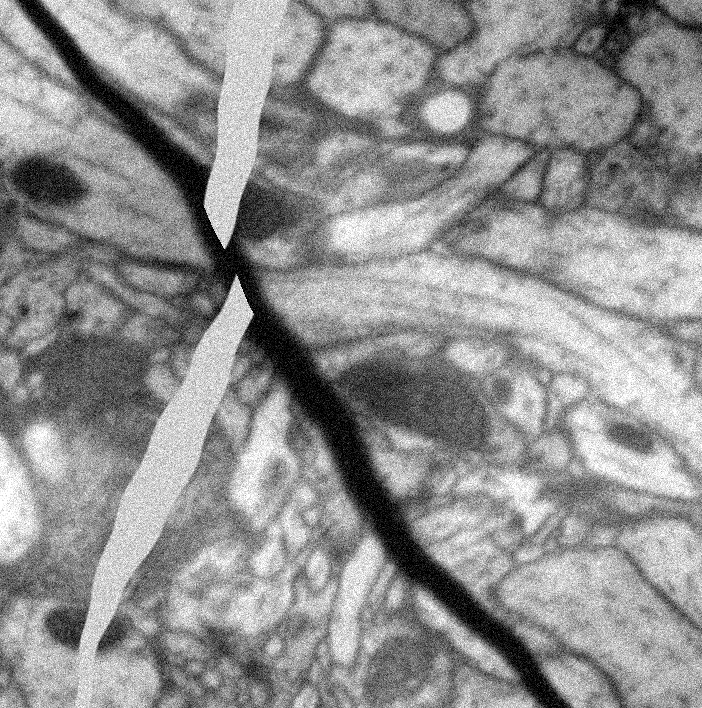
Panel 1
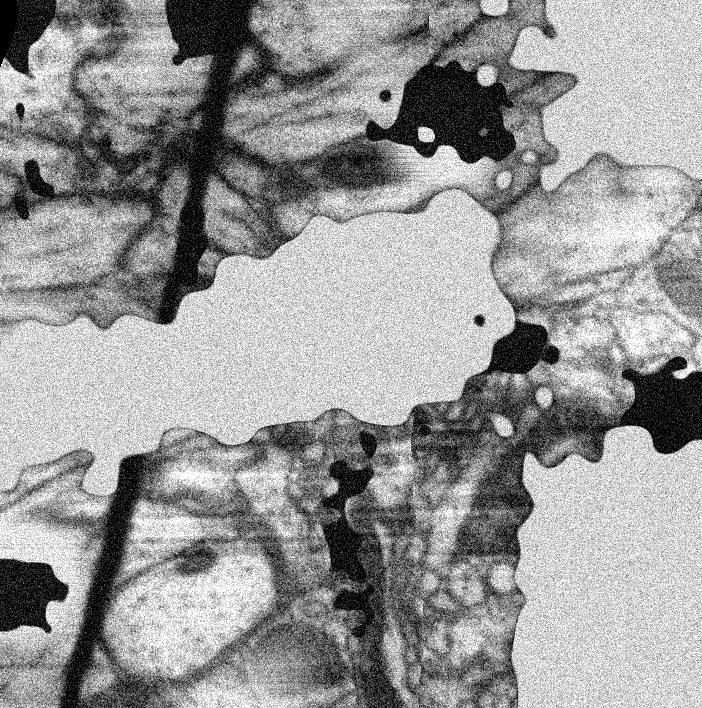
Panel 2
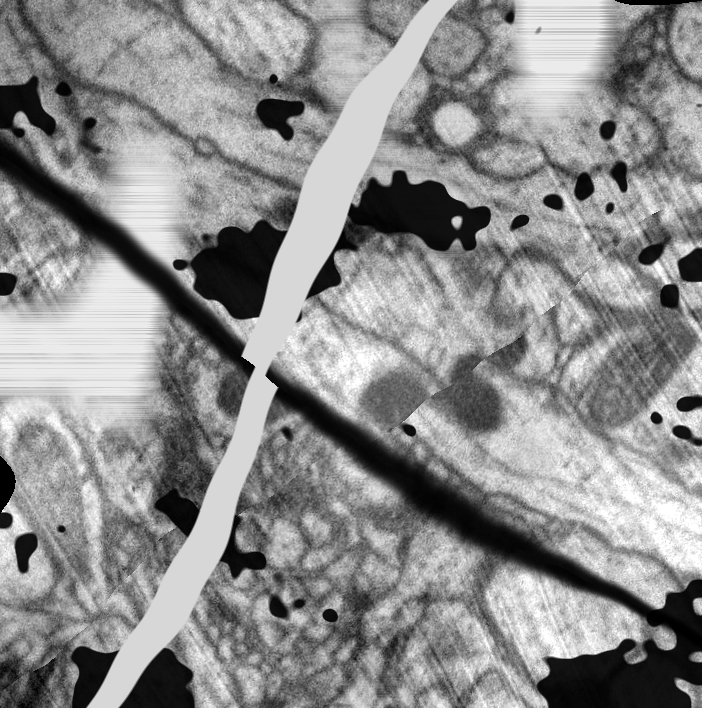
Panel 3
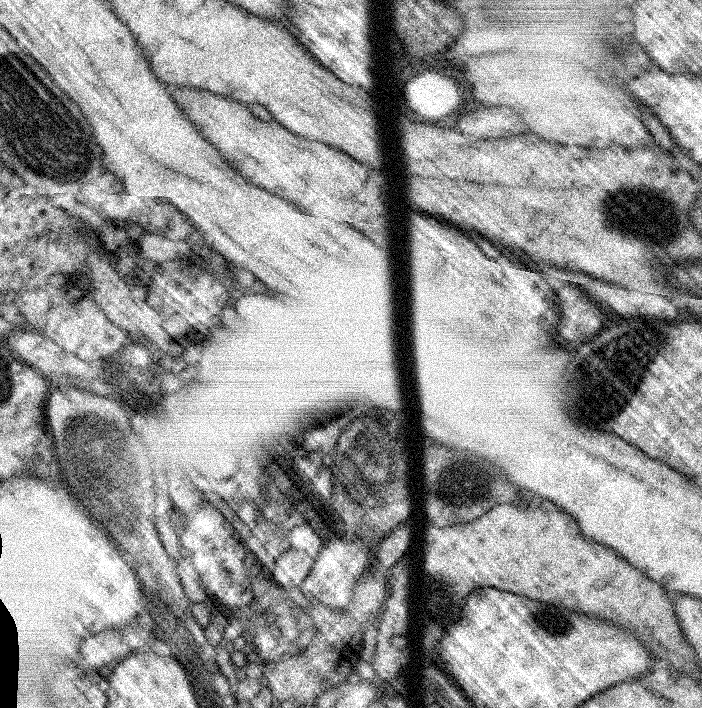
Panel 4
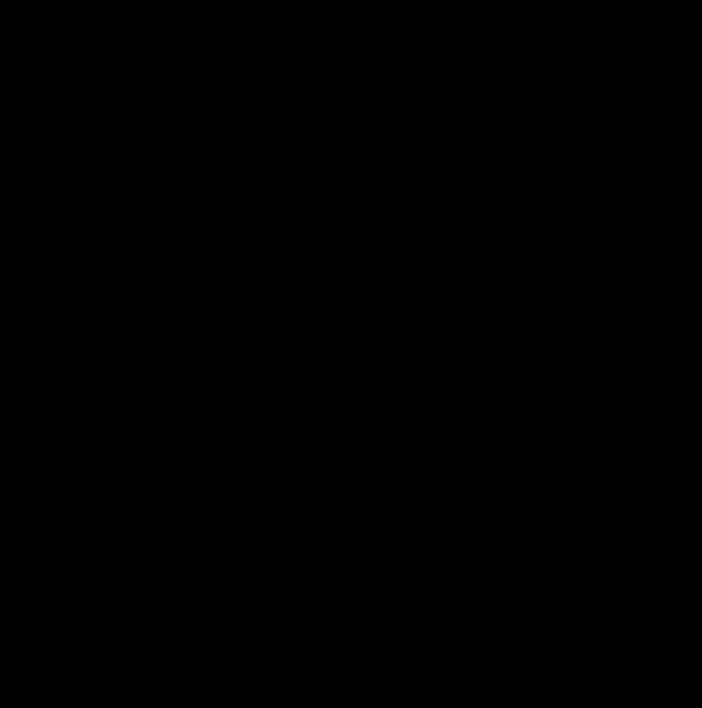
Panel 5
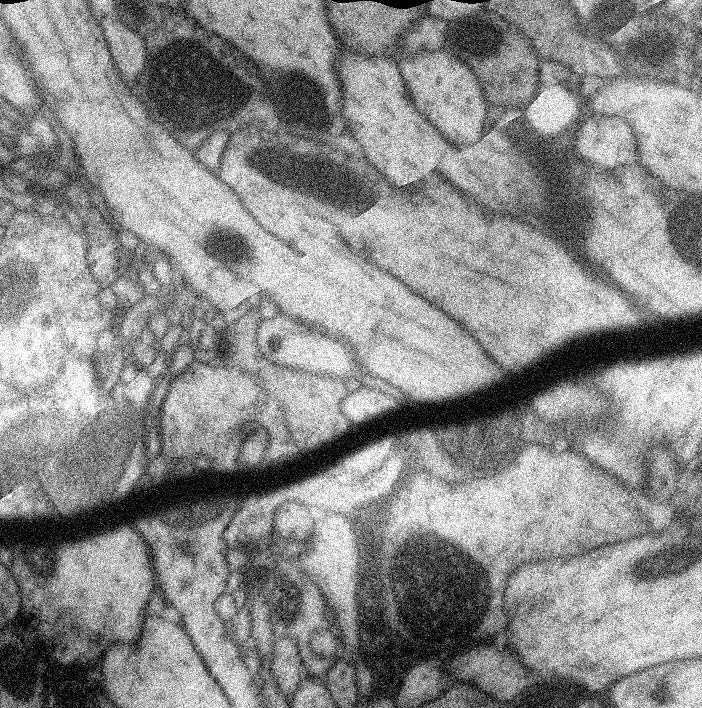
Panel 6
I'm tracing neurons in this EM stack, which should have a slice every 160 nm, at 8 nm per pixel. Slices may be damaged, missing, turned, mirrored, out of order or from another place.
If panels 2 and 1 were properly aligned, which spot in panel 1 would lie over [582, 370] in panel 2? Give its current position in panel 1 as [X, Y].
[106, 328]

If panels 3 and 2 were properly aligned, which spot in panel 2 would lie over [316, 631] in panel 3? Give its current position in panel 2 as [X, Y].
[428, 667]

